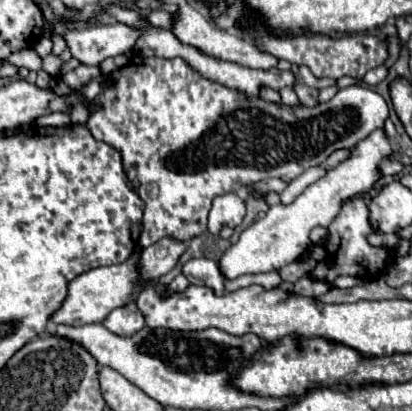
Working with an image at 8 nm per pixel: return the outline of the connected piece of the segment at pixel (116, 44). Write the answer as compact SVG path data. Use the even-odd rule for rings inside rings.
M109 23L91 25L85 29L67 29L63 37L75 59L85 65L97 65L107 57L117 57L133 49L139 33L141 31L135 27L123 23Z

